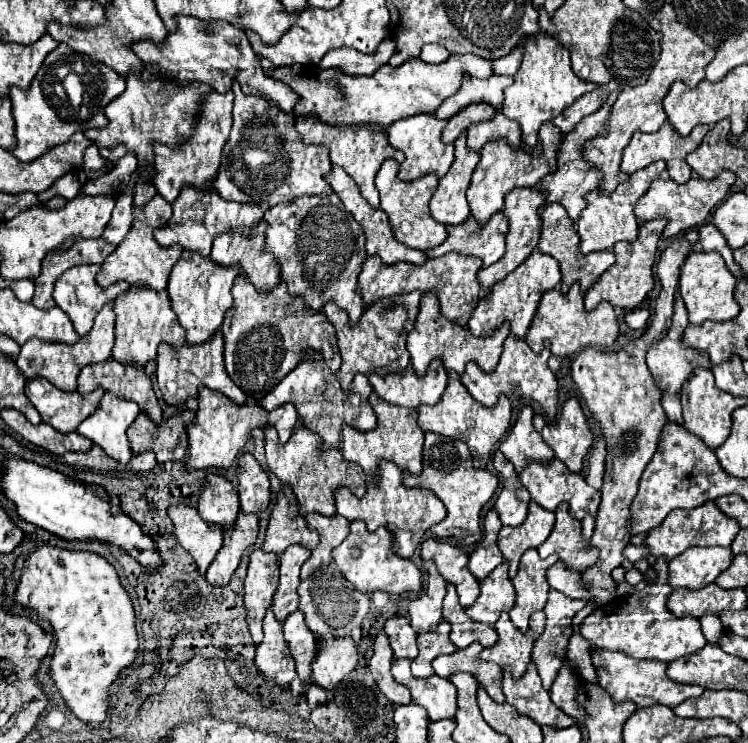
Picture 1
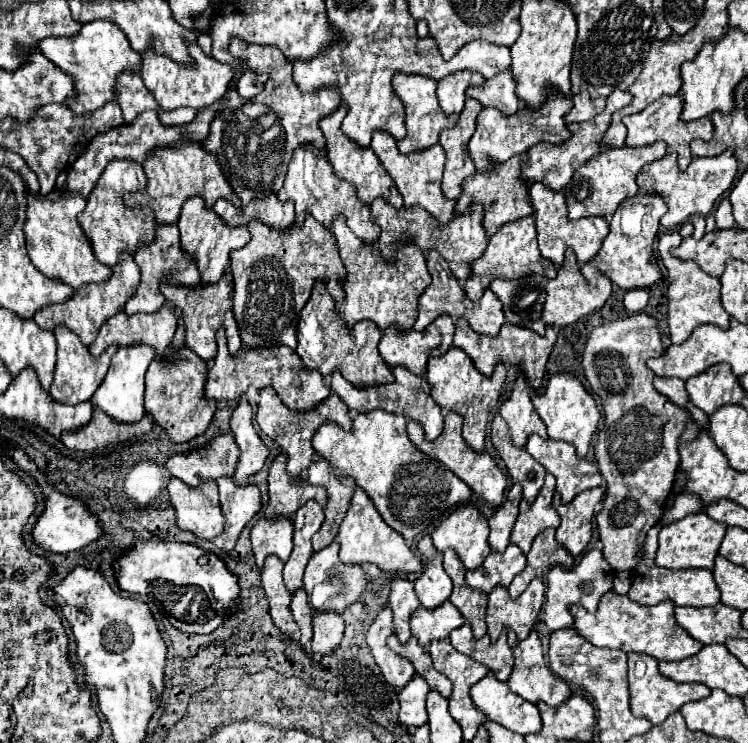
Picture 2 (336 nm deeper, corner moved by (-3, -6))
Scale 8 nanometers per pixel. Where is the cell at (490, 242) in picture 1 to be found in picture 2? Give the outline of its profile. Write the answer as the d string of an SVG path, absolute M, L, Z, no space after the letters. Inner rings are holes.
M514 156L512 160L508 160L508 164L500 164L500 168L492 172L492 176L480 176L480 172L476 172L476 176L470 176L468 180L464 180L464 192L456 202L456 214L468 212L470 204L482 204L484 206L484 228L488 236L492 236L506 222L530 216L532 206L528 202L528 184L520 180L522 162L524 162L524 156Z

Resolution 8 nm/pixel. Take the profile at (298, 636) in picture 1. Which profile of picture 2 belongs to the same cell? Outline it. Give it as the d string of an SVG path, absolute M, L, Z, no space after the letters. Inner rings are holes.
M298 588L294 594L292 594L292 614L294 614L294 620L302 632L300 636L300 644L302 646L308 646L310 640L312 640L312 606L308 604L308 594Z

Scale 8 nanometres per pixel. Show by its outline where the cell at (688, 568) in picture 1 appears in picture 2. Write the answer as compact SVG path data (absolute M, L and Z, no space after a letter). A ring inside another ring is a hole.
M662 522L656 524L656 528L650 528L646 542L644 542L644 560L638 564L638 568L632 574L632 586L628 596L646 606L660 604L662 600L672 600L676 606L716 606L720 602L720 592L714 582L714 576L710 570L668 570L668 568L658 568L654 564L654 552L658 548L658 534L662 528Z

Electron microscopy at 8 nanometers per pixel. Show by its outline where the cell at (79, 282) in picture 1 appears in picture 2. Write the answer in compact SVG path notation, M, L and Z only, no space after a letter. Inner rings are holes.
M26 188L26 222L24 222L24 236L26 236L26 250L32 260L32 264L46 274L48 278L60 280L70 284L72 288L78 288L86 282L104 282L110 278L112 270L100 260L96 260L92 252L92 244L88 244L88 238L84 236L84 230L78 224L78 214L86 206L86 198L76 194L68 194L66 188L60 188L60 194L56 200L50 200L44 194L32 194Z

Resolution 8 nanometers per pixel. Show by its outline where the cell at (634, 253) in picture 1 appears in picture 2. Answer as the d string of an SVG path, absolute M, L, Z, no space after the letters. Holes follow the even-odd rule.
M636 194L634 198L624 200L624 204L620 204L616 214L612 214L610 234L602 242L600 252L581 267L583 276L592 284L595 268L598 268L598 272L606 274L612 282L616 282L624 290L652 286L662 276L660 266L652 252L652 242L658 234L660 218L664 214L666 204L656 194Z

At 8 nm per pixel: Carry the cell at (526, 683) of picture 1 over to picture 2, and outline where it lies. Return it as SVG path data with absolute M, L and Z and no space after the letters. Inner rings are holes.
M532 628L532 632L528 634L526 640L512 640L510 642L512 652L514 652L514 670L508 678L508 686L512 692L520 694L524 700L538 704L538 702L546 702L548 706L560 706L572 692L570 686L566 682L562 682L558 676L554 676L550 672L550 668L544 662L544 654L542 654L542 644L538 638L538 632Z

